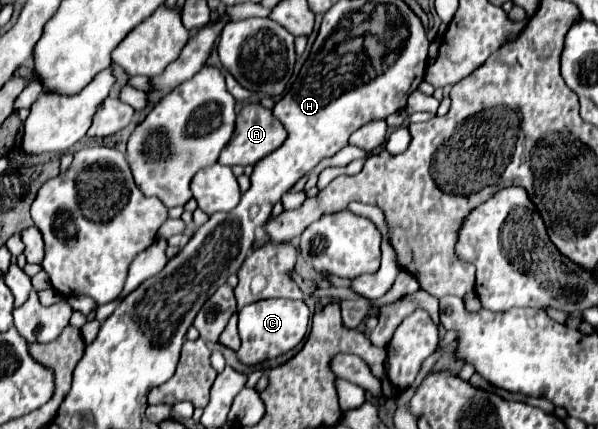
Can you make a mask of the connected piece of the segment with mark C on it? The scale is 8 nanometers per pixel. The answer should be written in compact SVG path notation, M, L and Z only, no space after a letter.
M270 298L264 302L254 302L254 304L244 306L244 310L238 312L238 330L240 330L240 338L242 338L238 356L246 364L256 364L266 358L276 358L276 356L292 350L306 336L308 320L310 320L310 310L304 300Z

